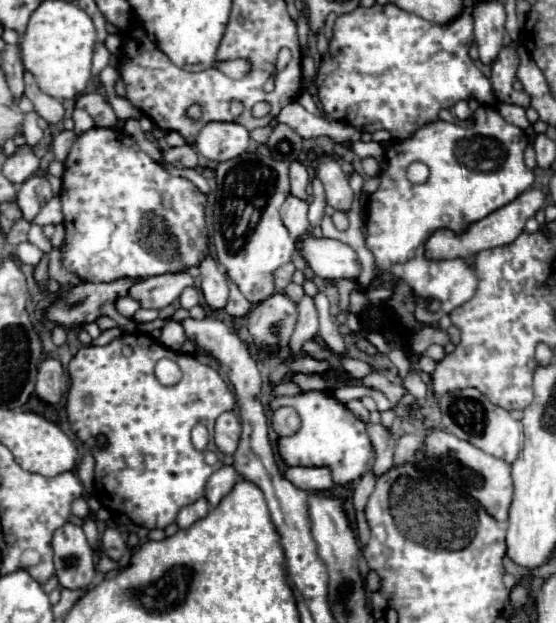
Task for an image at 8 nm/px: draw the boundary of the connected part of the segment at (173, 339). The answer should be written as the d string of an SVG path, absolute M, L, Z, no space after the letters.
M166 321L166 325L162 327L162 337L160 337L160 343L172 351L178 351L182 347L182 343L186 341L186 333L184 333L184 327L180 321Z

